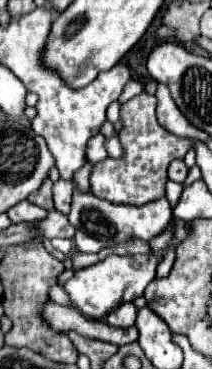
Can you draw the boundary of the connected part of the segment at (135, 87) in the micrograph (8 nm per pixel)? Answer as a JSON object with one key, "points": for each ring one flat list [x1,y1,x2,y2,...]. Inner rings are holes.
{"points":[[132,79,132,81,130,81,126,87,124,87,124,89,126,89,126,91,124,91,124,93,120,95,120,99,118,99,120,103,126,103,128,99,132,99,132,97,140,95,140,93,144,91,144,85,142,85,138,79]]}

